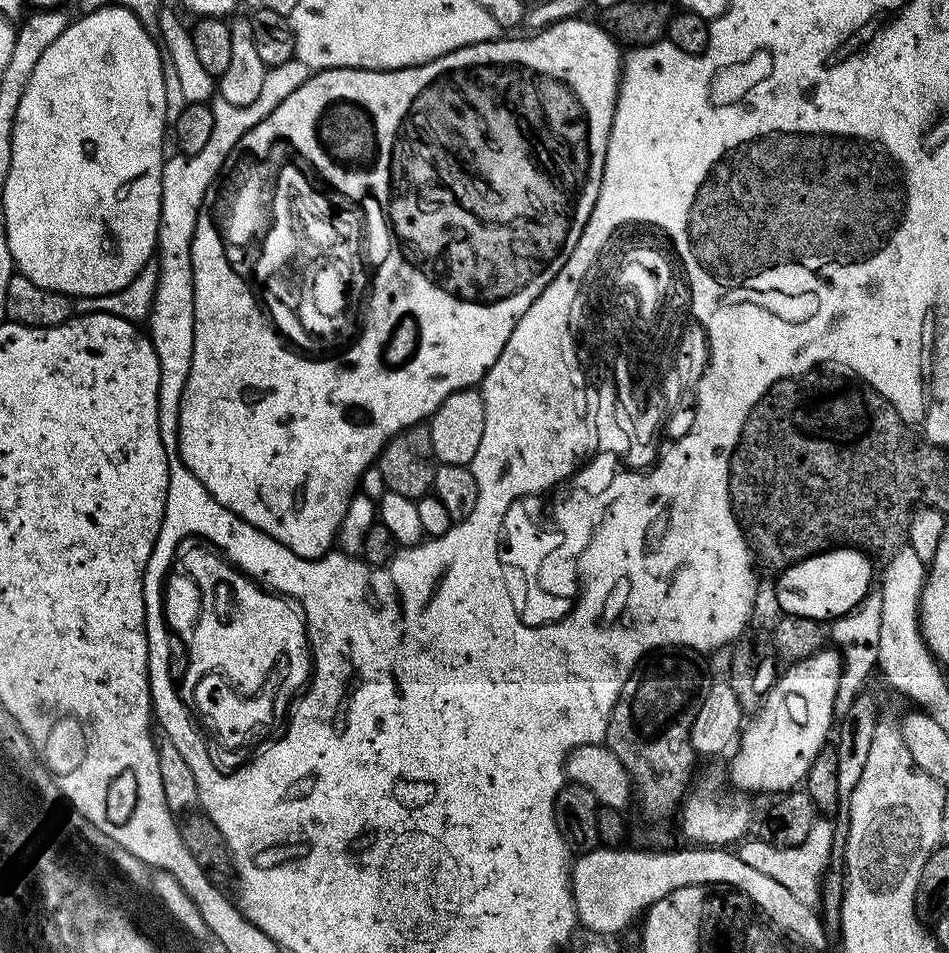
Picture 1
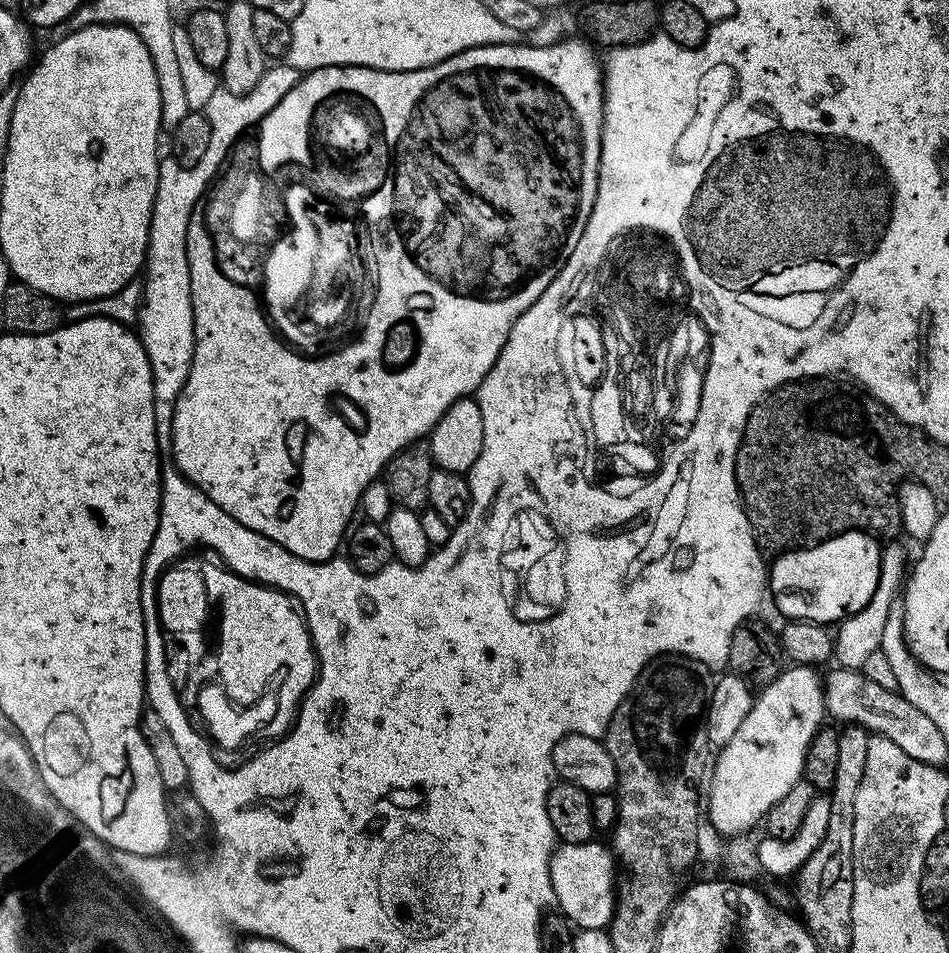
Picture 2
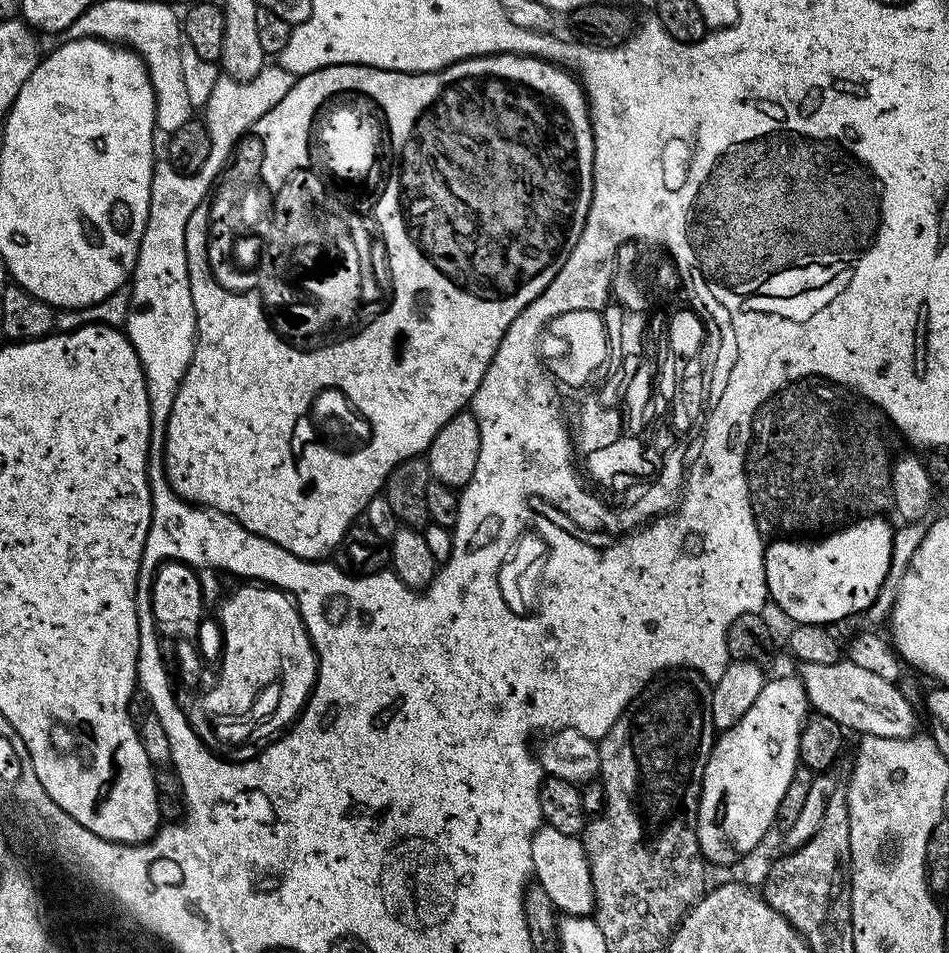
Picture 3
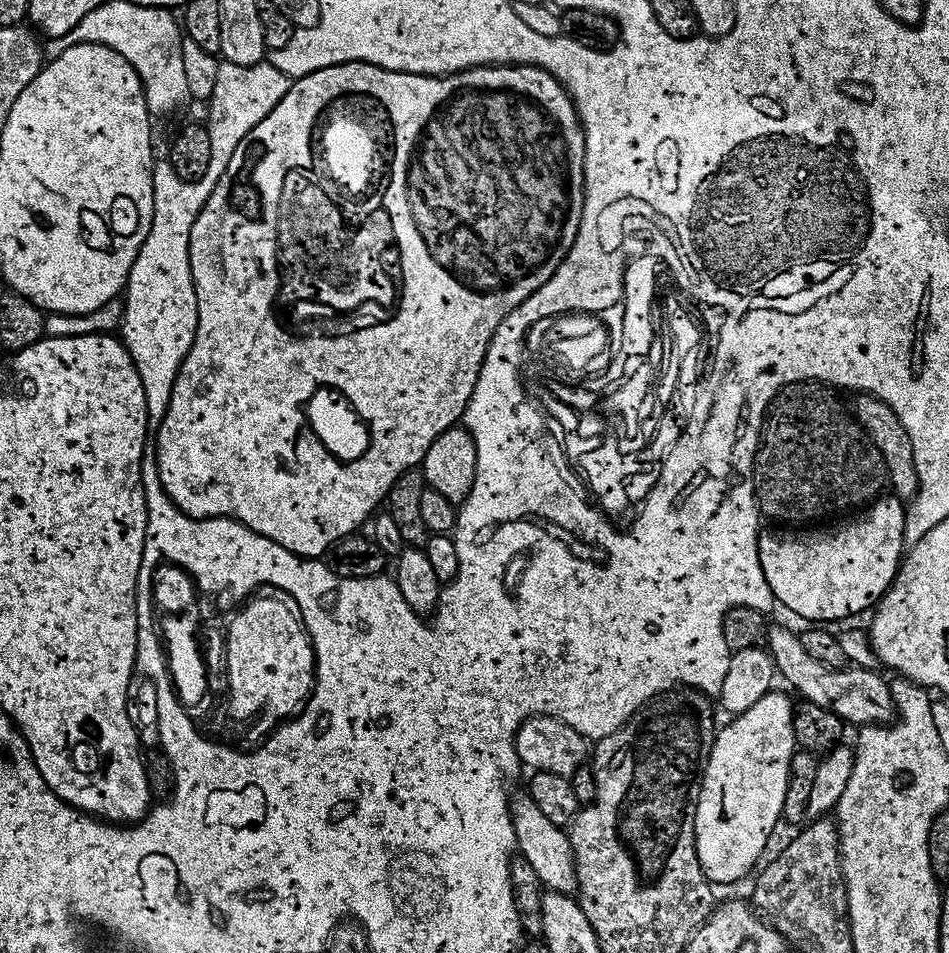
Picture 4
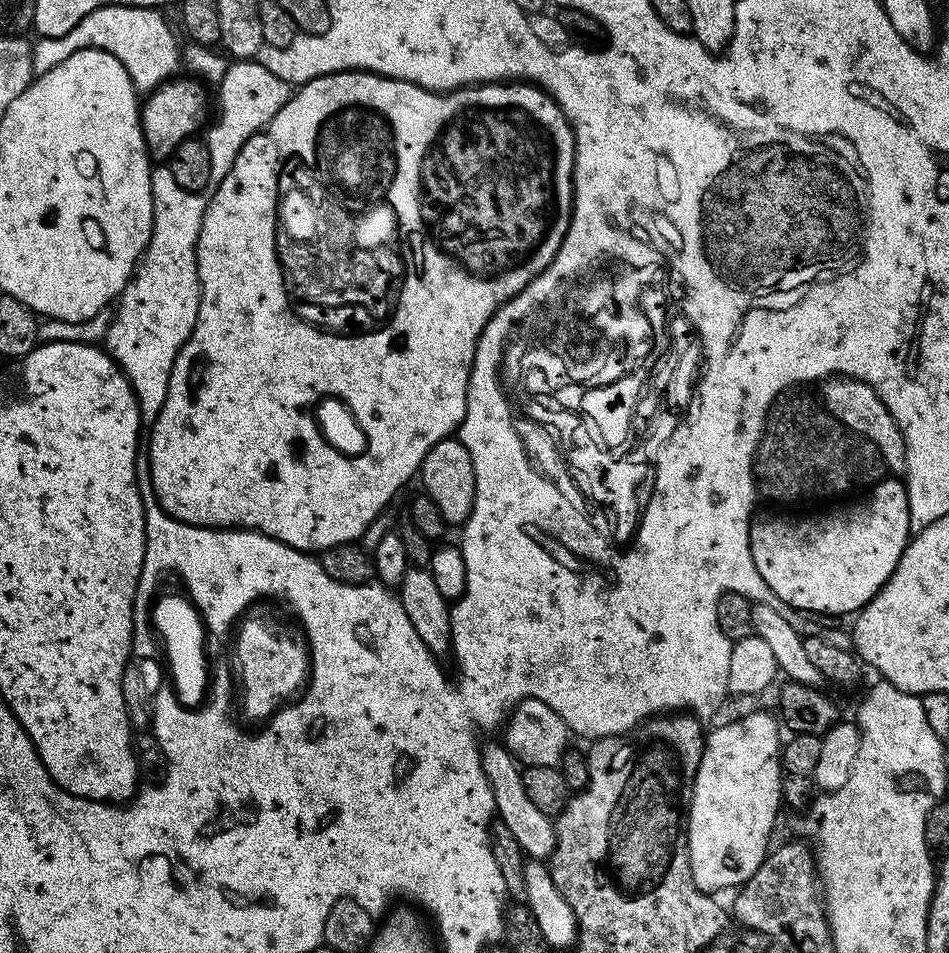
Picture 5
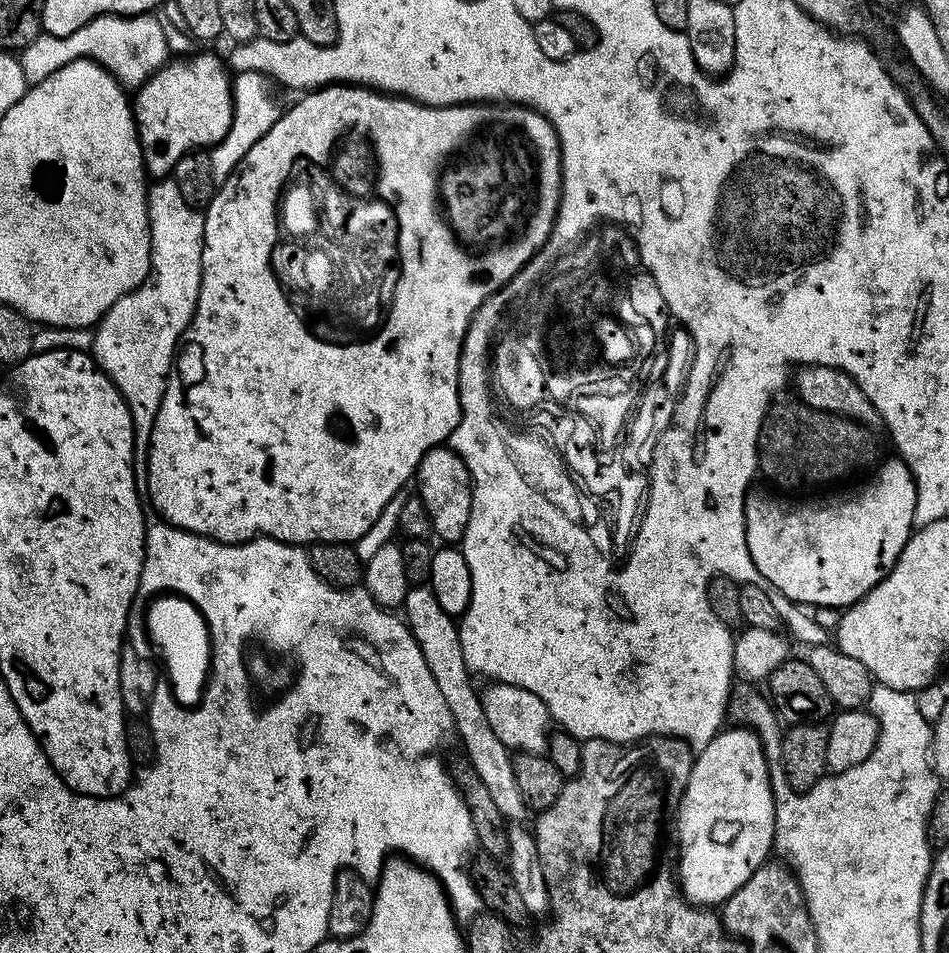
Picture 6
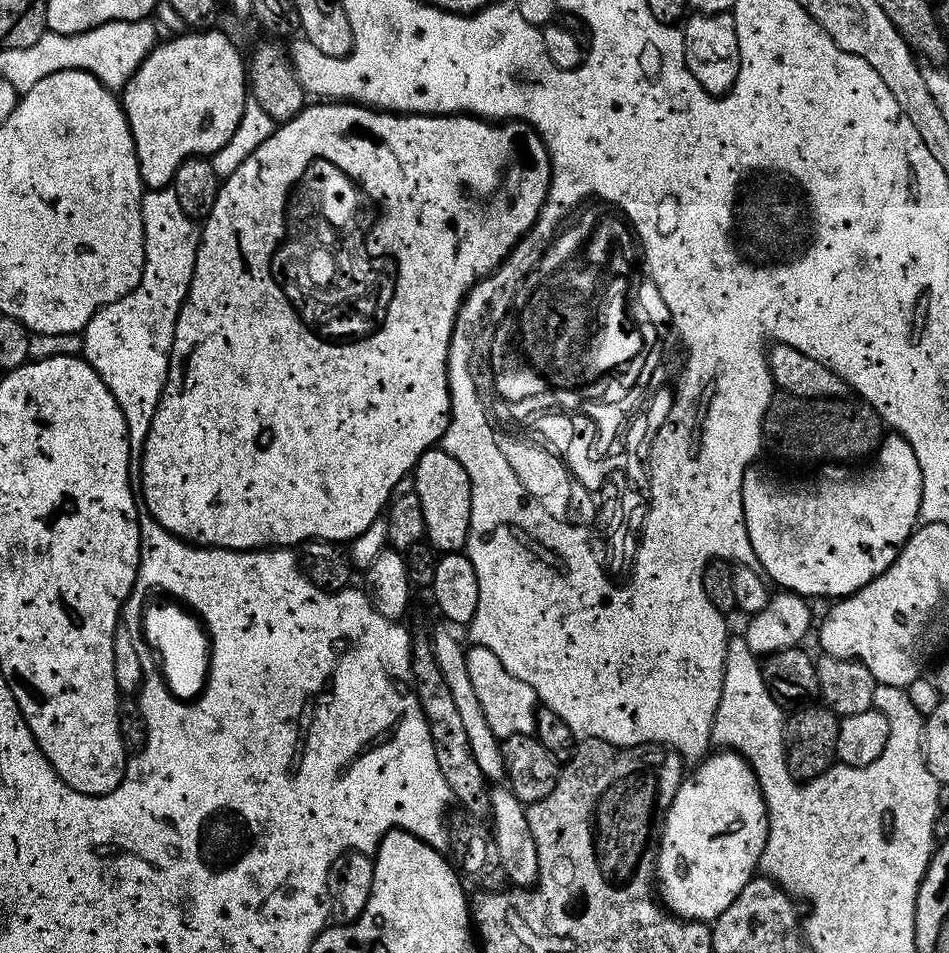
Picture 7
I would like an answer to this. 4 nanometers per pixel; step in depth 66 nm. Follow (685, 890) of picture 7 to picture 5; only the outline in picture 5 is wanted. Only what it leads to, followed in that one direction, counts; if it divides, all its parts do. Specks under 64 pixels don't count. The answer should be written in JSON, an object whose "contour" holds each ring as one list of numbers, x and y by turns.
{"contour":[[752,712,733,724,724,724,707,733,702,762,698,766,696,781,692,787,692,802,688,805,688,853,690,870,697,886,709,894,720,894,723,888,739,889,762,866,770,851,768,839,776,824,776,811,782,808,780,794,781,729,775,715,768,712]]}

